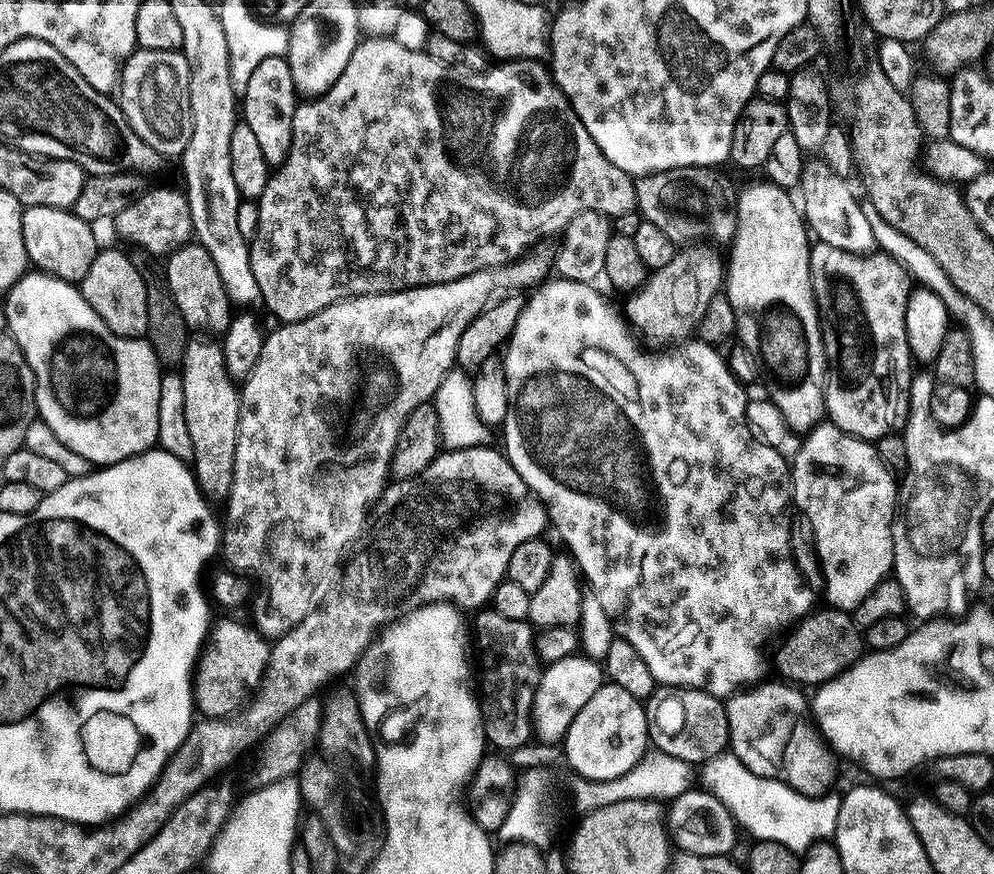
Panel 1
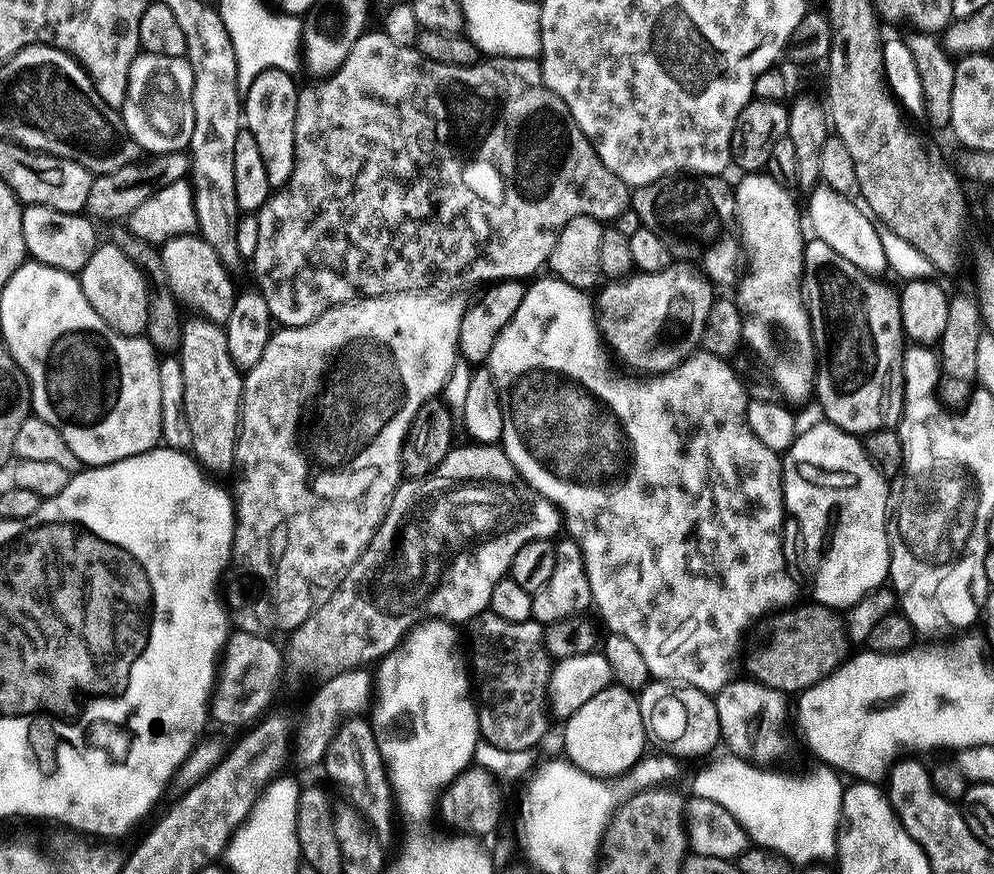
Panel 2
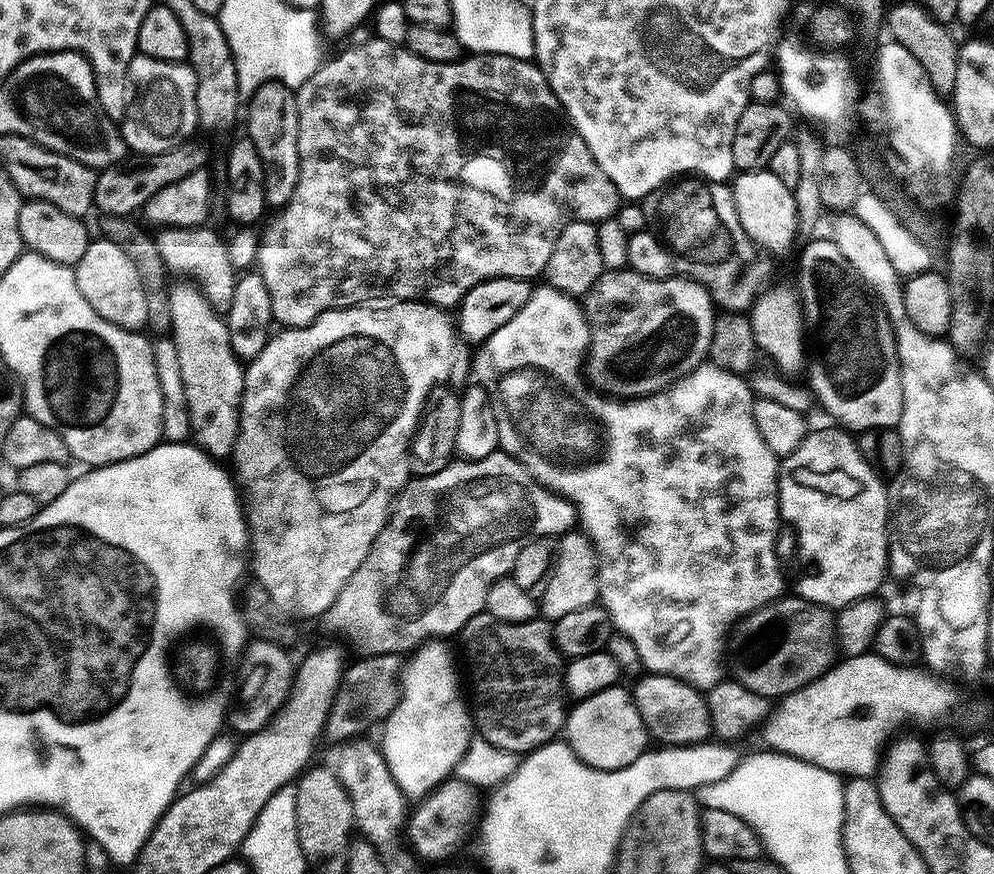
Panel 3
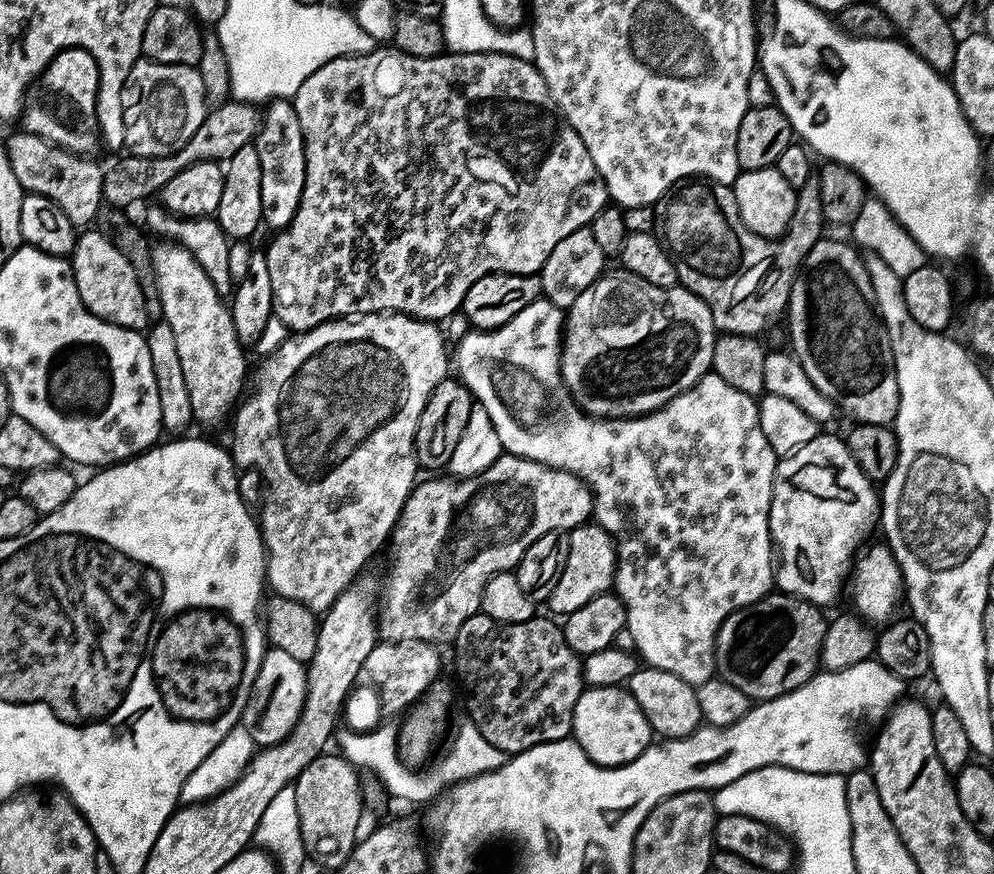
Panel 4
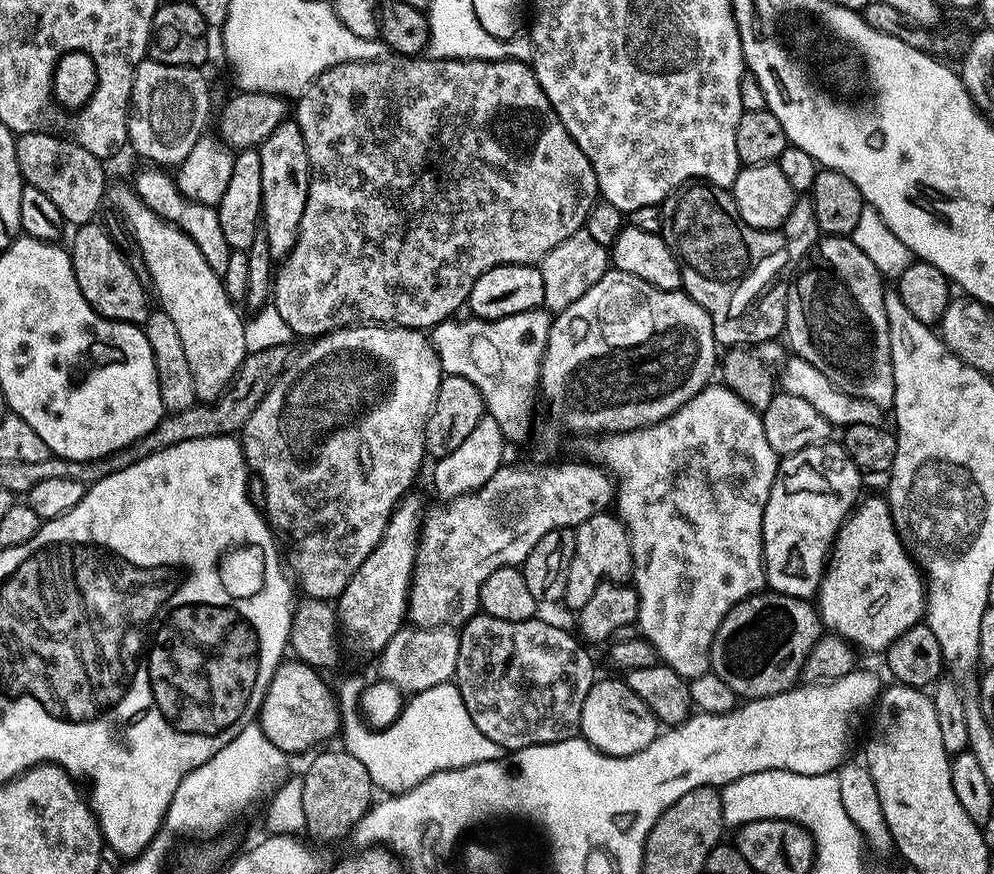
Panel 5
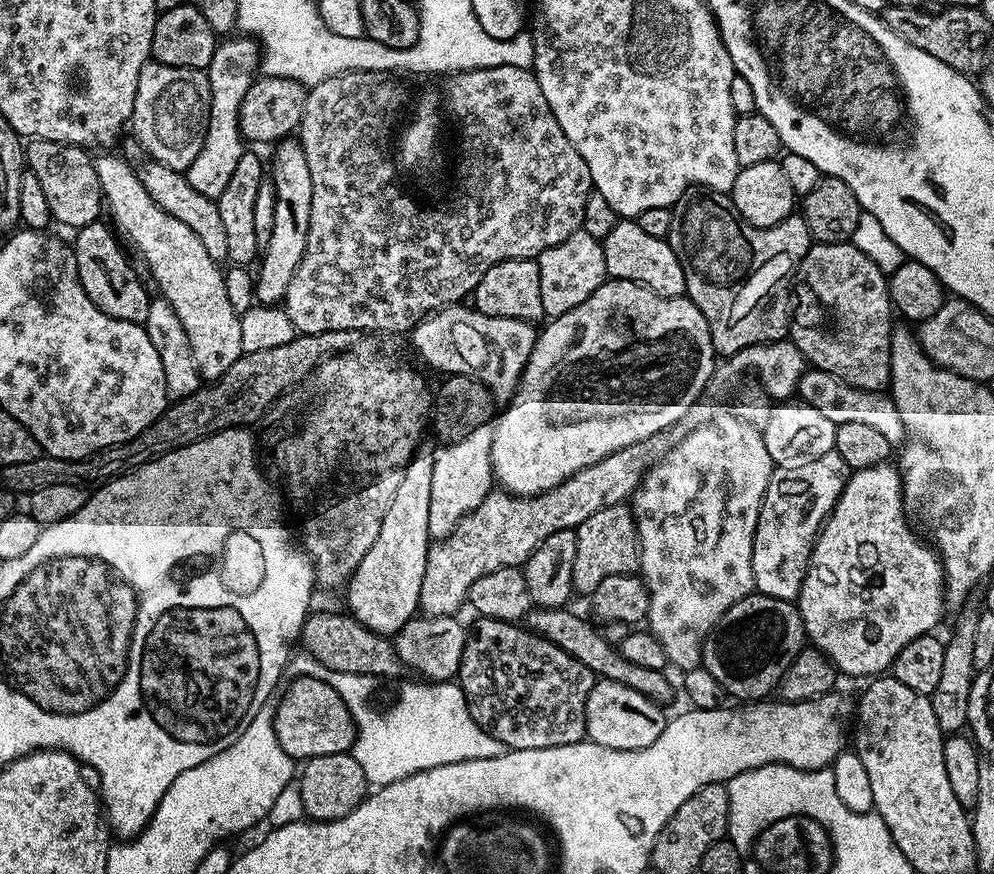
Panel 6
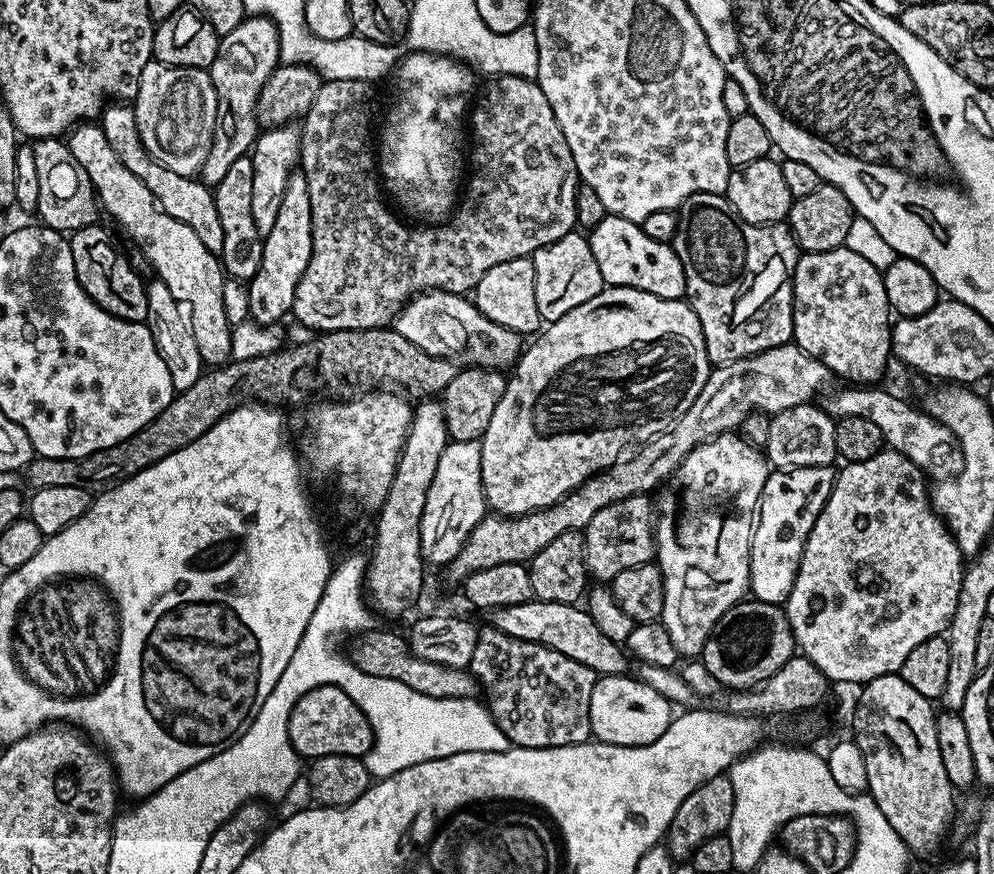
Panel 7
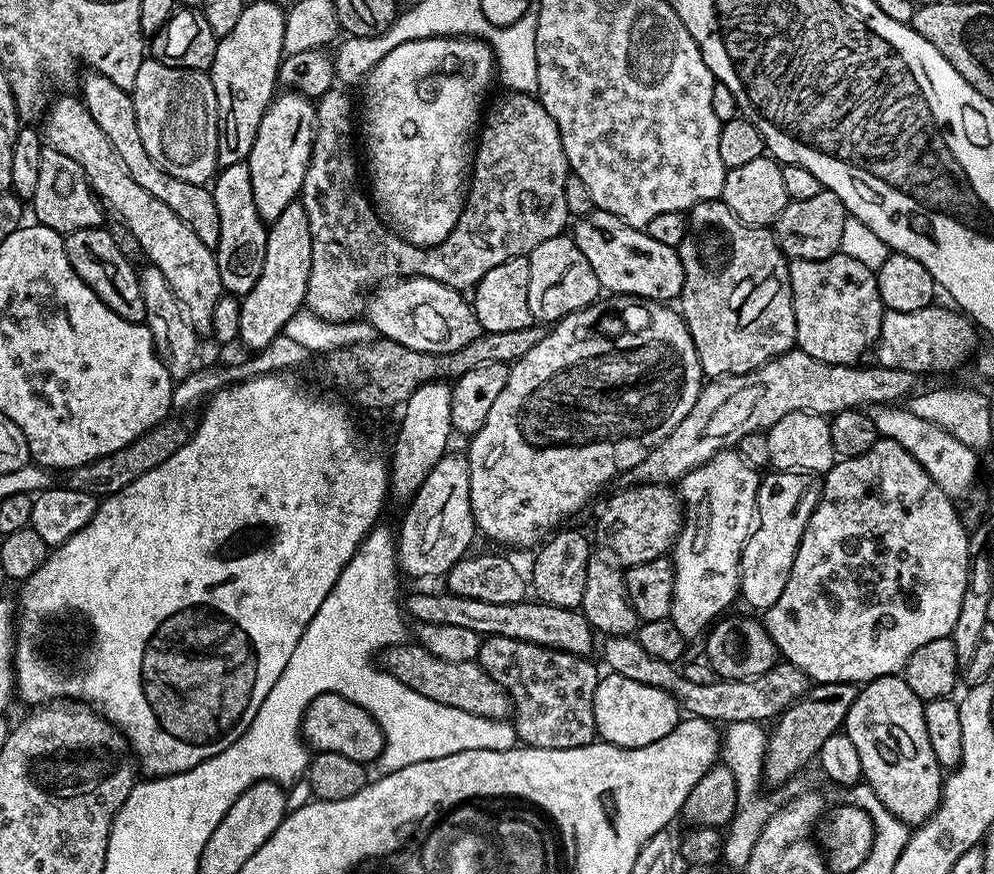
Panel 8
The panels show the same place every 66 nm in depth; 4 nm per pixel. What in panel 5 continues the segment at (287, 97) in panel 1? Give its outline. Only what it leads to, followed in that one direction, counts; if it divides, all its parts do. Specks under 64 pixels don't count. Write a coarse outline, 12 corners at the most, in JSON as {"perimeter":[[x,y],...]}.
{"perimeter":[[295,119],[258,149],[273,261],[298,238],[308,155]]}

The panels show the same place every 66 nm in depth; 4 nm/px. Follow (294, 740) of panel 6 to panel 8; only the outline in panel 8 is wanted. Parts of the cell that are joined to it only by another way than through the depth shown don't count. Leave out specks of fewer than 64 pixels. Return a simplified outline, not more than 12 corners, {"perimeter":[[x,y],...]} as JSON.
{"perimeter":[[337,692],[310,702],[300,730],[309,749],[375,765],[382,726]]}

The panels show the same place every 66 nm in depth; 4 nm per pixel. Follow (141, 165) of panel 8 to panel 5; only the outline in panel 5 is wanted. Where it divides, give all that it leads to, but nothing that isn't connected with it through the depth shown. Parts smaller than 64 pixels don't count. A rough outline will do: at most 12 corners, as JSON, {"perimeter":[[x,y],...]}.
{"perimeter":[[144,167],[134,191],[224,273],[228,247],[216,208],[178,190],[171,171]]}

